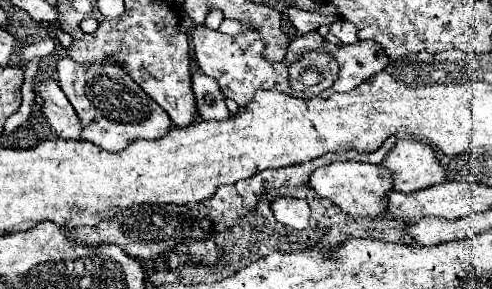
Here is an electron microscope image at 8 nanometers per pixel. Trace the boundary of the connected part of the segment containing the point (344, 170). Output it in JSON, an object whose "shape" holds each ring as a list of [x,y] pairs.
{"shape":[[[336,161],[326,167],[320,167],[312,173],[308,185],[320,195],[330,199],[334,205],[338,205],[344,213],[356,215],[356,217],[384,217],[388,209],[388,193],[392,189],[392,173],[384,169],[382,165],[368,165],[368,163],[356,163],[356,161]]]}

